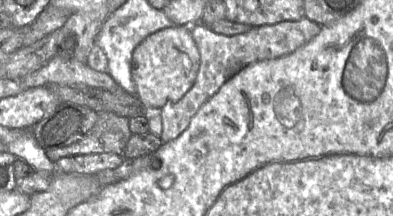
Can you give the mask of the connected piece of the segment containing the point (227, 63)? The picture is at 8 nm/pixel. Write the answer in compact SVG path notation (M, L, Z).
M305 16L303 18L301 18L300 20L282 21L282 22L275 23L275 24L253 27L248 32L233 35L233 36L227 36L227 35L218 34L216 32L213 32L208 26L206 26L206 25L204 25L202 23L196 23L196 24L190 26L192 37L193 37L193 39L194 39L197 47L198 47L199 53L200 53L200 66L199 66L199 70L198 70L198 74L197 74L197 77L195 79L195 82L194 82L193 86L186 92L186 94L181 99L179 99L178 101L167 103L159 111L150 111L150 112L158 112L160 114L160 116L161 116L161 119L162 119L162 134L160 135L160 137L161 137L163 143L168 143L168 142L176 139L188 127L188 125L191 122L191 119L198 112L200 107L209 98L211 98L220 89L220 87L225 82L227 82L231 77L233 77L235 74L237 74L244 67L248 66L251 63L255 63L255 62L258 62L258 61L267 60L267 59L274 59L274 58L279 58L279 57L288 55L288 54L294 52L295 50L297 50L298 48L302 47L303 45L307 44L310 40L312 40L315 36L317 36L320 33L321 29L322 29L321 25L319 25L318 23L315 23L314 21L309 20Z

